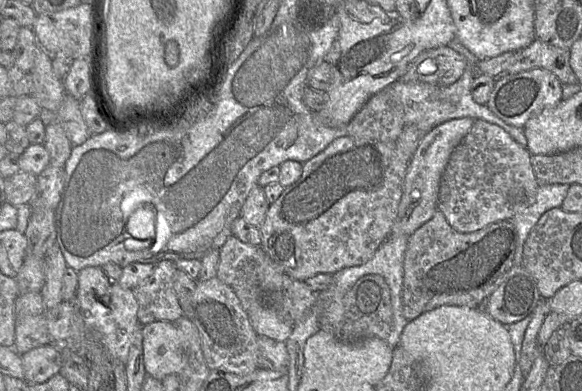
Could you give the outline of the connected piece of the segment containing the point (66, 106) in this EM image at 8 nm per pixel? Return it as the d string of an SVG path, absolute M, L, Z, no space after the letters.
M66 94L57 112L43 111L39 118L45 126L49 123L59 123L72 146L83 144L92 134L90 133L80 110L80 100Z

